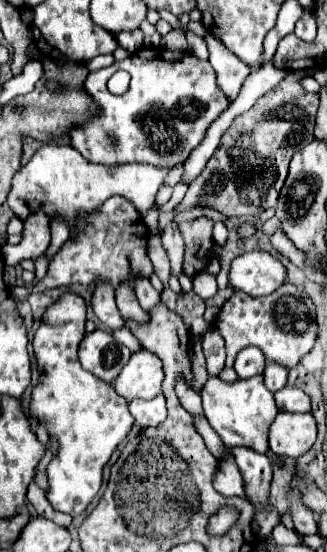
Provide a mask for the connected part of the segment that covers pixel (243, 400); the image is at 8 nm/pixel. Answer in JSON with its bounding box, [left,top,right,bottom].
[201,376,279,454]

